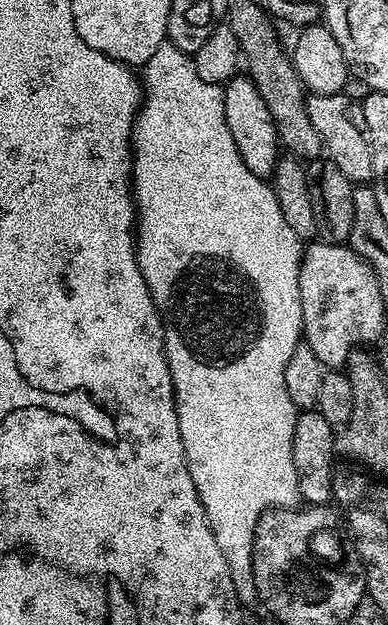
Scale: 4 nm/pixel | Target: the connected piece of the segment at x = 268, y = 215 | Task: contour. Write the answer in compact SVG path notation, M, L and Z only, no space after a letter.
M166 40L159 48L156 48L155 54L143 65L143 101L141 109L137 111L137 120L133 123L133 200L136 209L139 211L139 225L135 230L135 241L137 244L137 263L143 272L143 280L147 280L147 288L151 292L151 296L155 300L155 308L161 317L161 323L165 329L165 355L167 356L167 364L171 372L171 380L173 381L173 393L177 399L177 416L179 418L179 436L183 436L183 452L187 459L187 468L191 472L191 480L195 482L195 488L199 492L199 500L203 504L203 512L209 521L211 532L215 536L215 544L219 544L219 548L223 551L224 558L227 559L227 568L231 572L231 584L235 584L235 596L241 601L242 607L249 608L249 606L256 607L258 605L257 589L253 583L253 533L257 527L257 521L266 510L274 508L293 508L302 501L301 494L297 491L297 473L295 472L295 460L293 459L293 441L295 440L295 428L297 427L297 415L299 413L296 406L293 405L291 396L287 396L287 384L285 383L285 369L287 368L287 360L291 360L291 352L299 345L302 339L303 331L301 325L303 324L303 304L299 296L299 268L301 267L301 256L303 253L303 241L295 234L293 228L283 220L283 211L279 208L279 200L276 199L276 192L273 190L272 185L266 179L255 176L255 172L251 172L251 168L247 168L247 164L243 164L243 160L239 156L239 148L235 148L235 140L231 136L231 128L227 128L227 116L223 112L223 96L225 95L224 89L215 84L207 84L207 80L201 79L195 73L195 64L192 57L185 54L180 48L173 46L173 43Z

